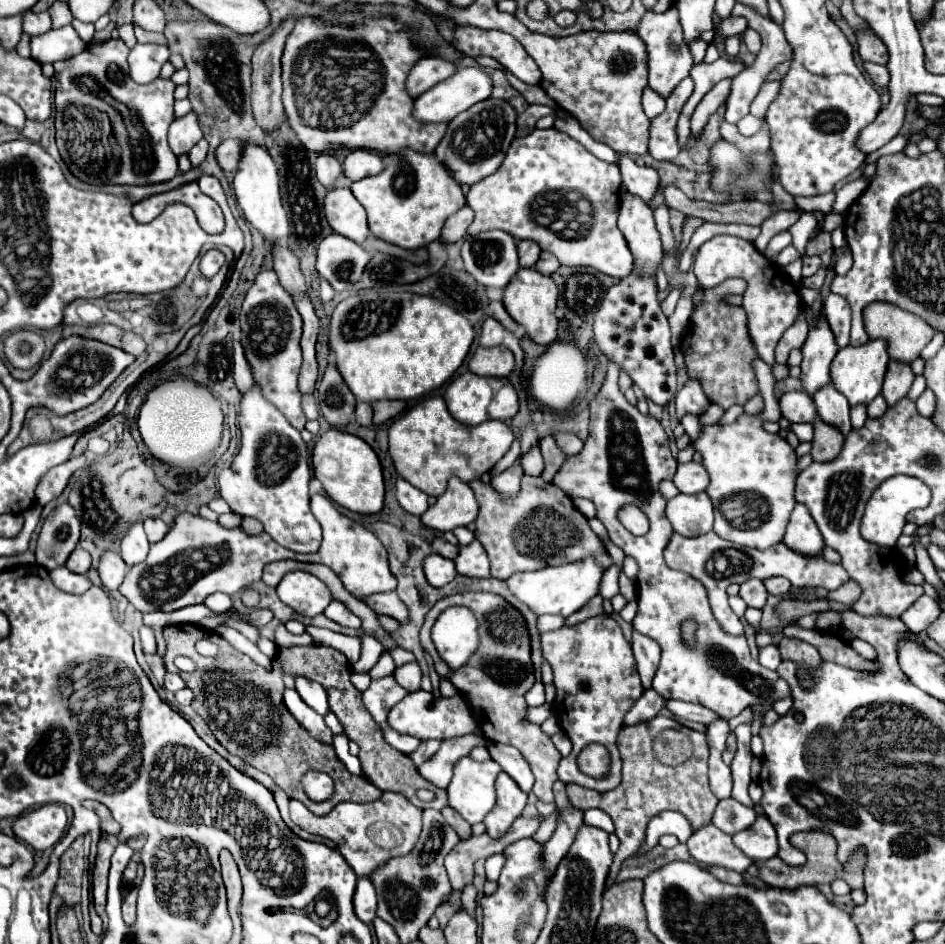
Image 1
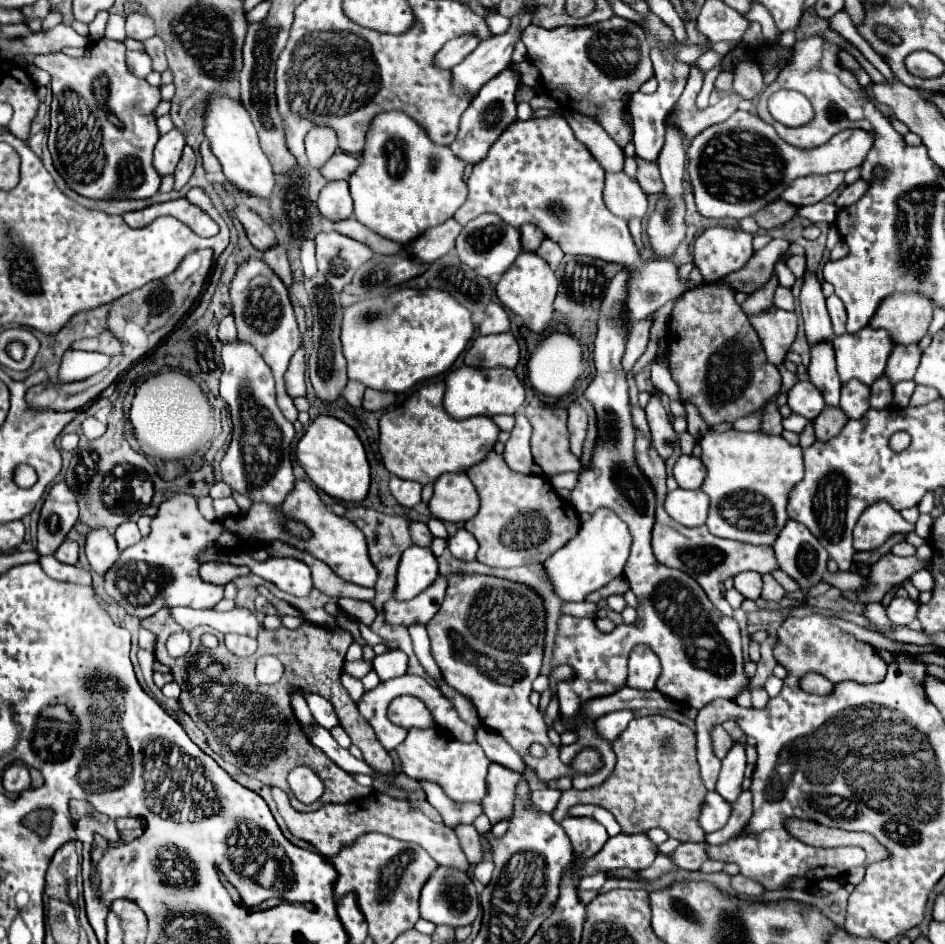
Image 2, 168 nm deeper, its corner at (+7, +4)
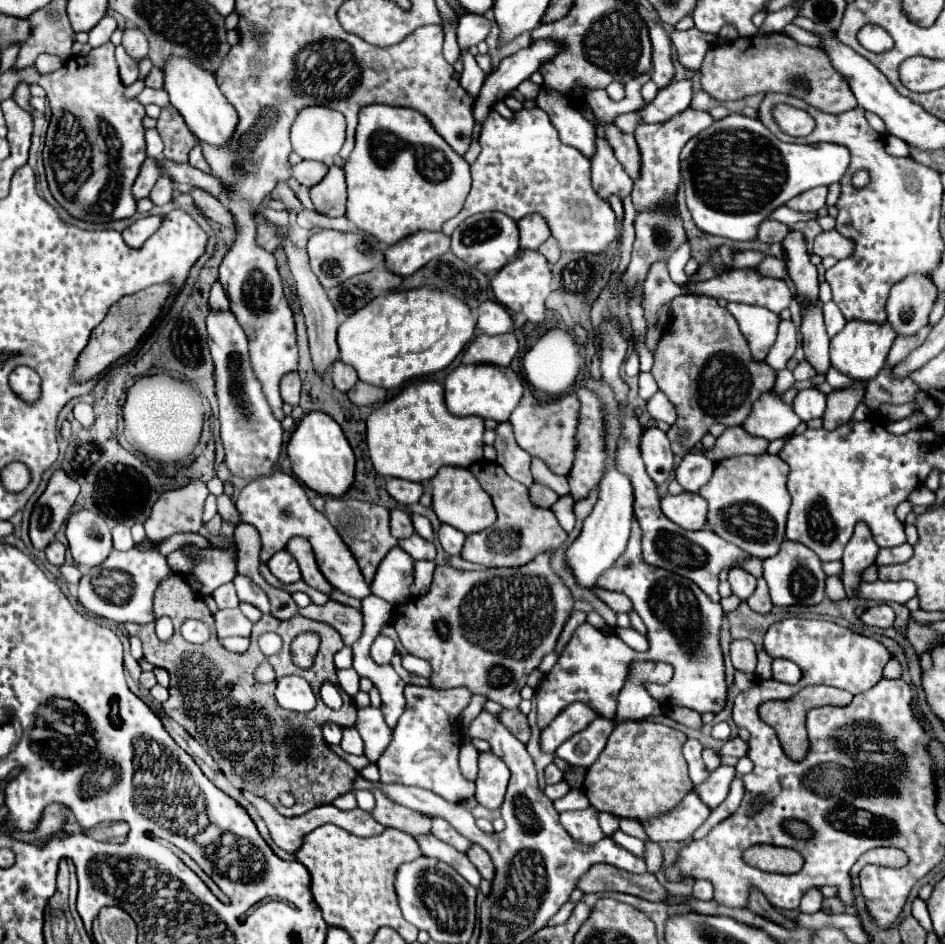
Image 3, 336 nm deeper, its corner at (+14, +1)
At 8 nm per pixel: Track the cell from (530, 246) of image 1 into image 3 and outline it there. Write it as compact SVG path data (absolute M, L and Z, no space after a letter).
M530 214L518 220L520 228L520 248L538 250L538 246L550 236L550 228L540 214Z

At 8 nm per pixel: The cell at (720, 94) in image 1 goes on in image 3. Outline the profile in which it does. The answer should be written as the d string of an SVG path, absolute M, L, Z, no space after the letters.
M786 34L736 38L728 46L716 44L708 50L700 72L704 90L720 102L738 100L758 92L782 92L802 98L808 104L830 114L840 114L858 106L854 94L850 92L850 84L846 84L846 80L842 80L842 76L830 68L826 54L818 48L796 44L796 40Z

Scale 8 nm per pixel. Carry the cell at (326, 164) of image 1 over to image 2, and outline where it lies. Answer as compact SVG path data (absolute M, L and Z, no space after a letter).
M313 125L313 129L305 137L305 149L311 167L319 169L331 155L337 153L337 133L325 125Z

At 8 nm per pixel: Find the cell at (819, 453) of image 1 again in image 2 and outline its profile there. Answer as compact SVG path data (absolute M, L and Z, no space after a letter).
M825 407L821 411L821 415L813 421L815 425L815 437L819 441L829 441L835 435L839 435L839 431L845 427L845 423L849 421L849 417L843 413L841 407Z

